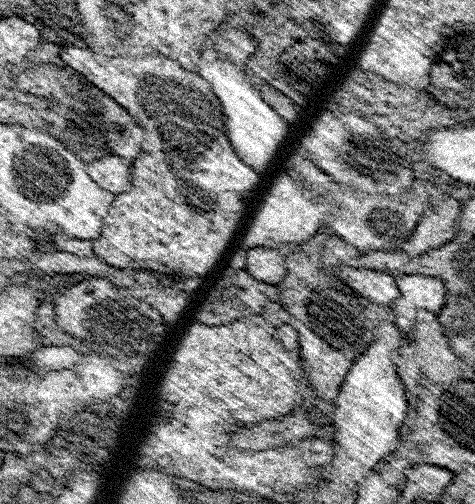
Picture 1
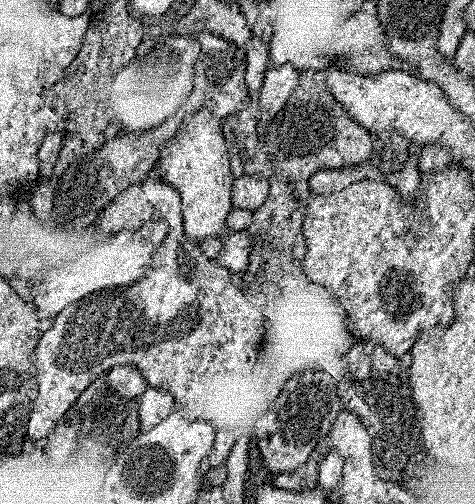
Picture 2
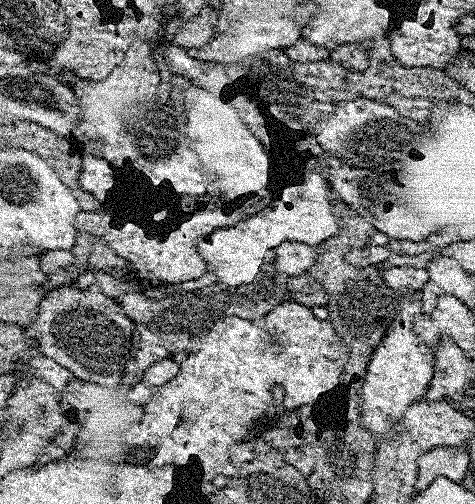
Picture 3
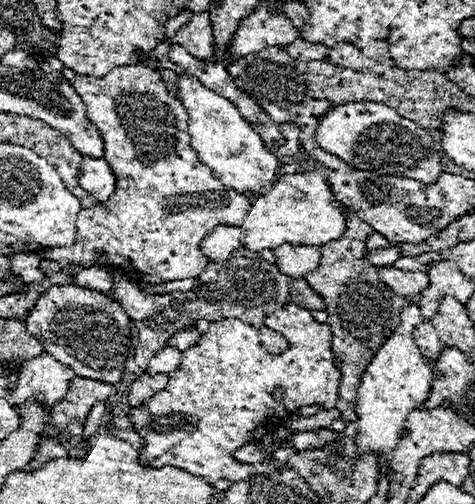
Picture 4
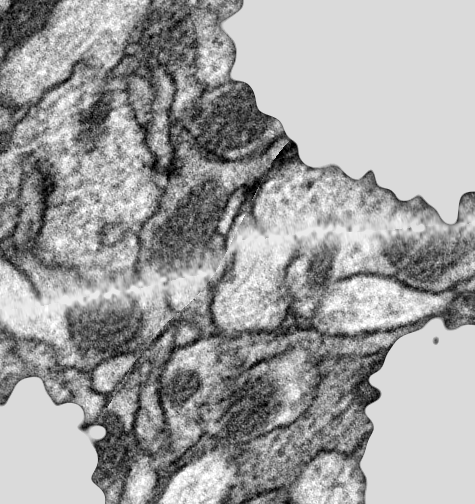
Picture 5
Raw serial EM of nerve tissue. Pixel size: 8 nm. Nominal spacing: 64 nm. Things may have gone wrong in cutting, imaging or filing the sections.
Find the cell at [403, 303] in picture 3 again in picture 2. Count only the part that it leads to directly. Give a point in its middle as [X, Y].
[397, 99]

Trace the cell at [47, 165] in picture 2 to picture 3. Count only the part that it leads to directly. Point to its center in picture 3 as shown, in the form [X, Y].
[354, 56]

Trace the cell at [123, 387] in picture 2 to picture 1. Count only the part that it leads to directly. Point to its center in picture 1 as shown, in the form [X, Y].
[56, 81]

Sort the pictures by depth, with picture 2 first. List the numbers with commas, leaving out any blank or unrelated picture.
2, 1, 5, 4, 3

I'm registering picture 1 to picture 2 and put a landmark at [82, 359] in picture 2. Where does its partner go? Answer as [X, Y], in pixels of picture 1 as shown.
[151, 99]

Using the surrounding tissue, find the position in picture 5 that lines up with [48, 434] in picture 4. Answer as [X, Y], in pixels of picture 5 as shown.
[175, 30]

